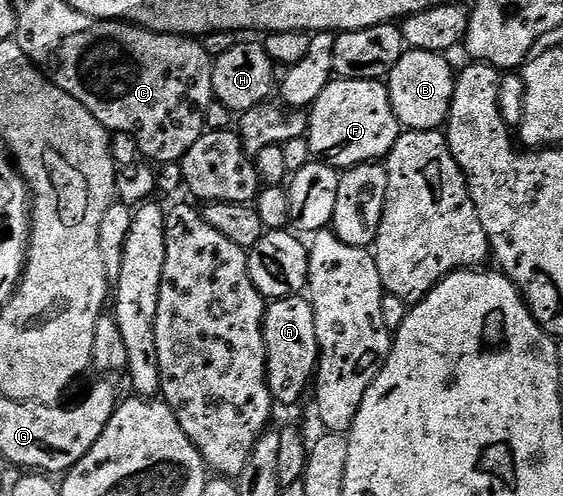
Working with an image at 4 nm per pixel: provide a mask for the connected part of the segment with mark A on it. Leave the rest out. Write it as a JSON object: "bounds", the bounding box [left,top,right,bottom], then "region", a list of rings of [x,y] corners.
{"bounds":[264,294,320,407],"region":[[[303,294],[271,300],[264,308],[264,344],[268,362],[268,388],[277,404],[292,407],[304,394],[309,394],[310,384],[320,361],[318,329],[314,325],[312,300]]]}

